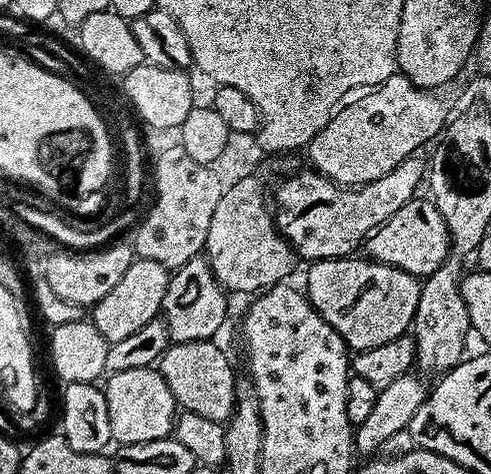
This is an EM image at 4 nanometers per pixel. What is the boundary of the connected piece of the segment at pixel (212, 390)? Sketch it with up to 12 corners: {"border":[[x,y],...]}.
{"border":[[216,341],[175,342],[159,369],[182,411],[228,423],[233,366]]}

